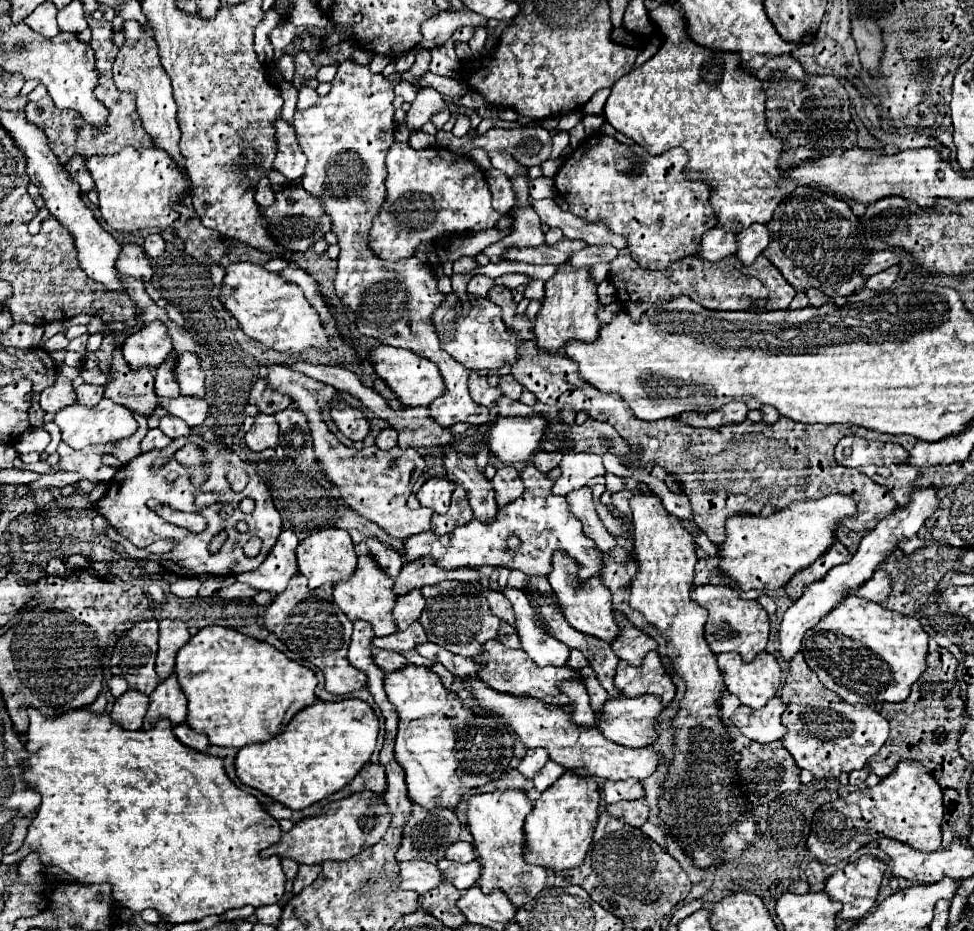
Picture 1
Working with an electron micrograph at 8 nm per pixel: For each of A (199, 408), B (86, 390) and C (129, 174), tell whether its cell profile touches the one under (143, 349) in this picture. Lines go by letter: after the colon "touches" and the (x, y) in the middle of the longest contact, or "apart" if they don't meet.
A: apart
B: apart
C: apart

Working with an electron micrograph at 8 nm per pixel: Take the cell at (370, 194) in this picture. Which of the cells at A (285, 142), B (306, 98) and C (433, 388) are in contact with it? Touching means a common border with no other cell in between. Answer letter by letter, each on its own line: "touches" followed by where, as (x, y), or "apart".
A: touches (300, 149)
B: touches (310, 106)
C: touches (425, 358)

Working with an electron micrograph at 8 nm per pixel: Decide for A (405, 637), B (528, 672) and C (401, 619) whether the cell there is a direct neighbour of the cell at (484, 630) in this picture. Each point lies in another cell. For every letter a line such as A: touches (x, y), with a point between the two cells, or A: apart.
A: touches (423, 628)
B: touches (482, 646)
C: touches (424, 604)

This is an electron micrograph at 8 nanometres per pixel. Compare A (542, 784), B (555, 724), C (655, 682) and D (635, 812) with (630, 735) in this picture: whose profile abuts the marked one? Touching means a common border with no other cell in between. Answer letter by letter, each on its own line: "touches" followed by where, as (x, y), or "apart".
A: apart
B: touches (617, 742)
C: touches (645, 694)
D: apart

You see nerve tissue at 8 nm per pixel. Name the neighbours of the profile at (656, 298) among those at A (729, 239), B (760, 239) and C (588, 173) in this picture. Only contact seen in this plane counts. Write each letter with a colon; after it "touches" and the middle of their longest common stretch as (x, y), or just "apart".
A: touches (713, 261)
B: touches (745, 264)
C: touches (650, 268)

